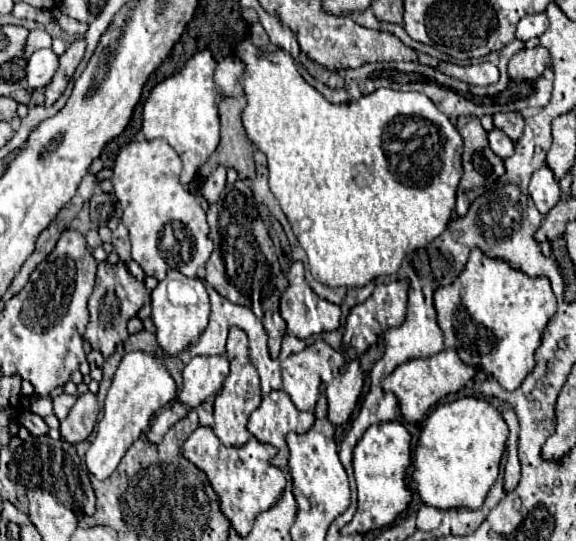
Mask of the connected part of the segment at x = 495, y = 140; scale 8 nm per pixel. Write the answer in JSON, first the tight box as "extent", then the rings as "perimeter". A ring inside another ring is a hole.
{"extent":[489,130,515,158],"perimeter":[[[491,130],[489,132],[489,148],[499,156],[499,158],[509,158],[509,156],[513,156],[513,148],[515,148],[515,144],[511,142],[511,138],[507,136],[507,134],[503,134],[501,130]]]}

